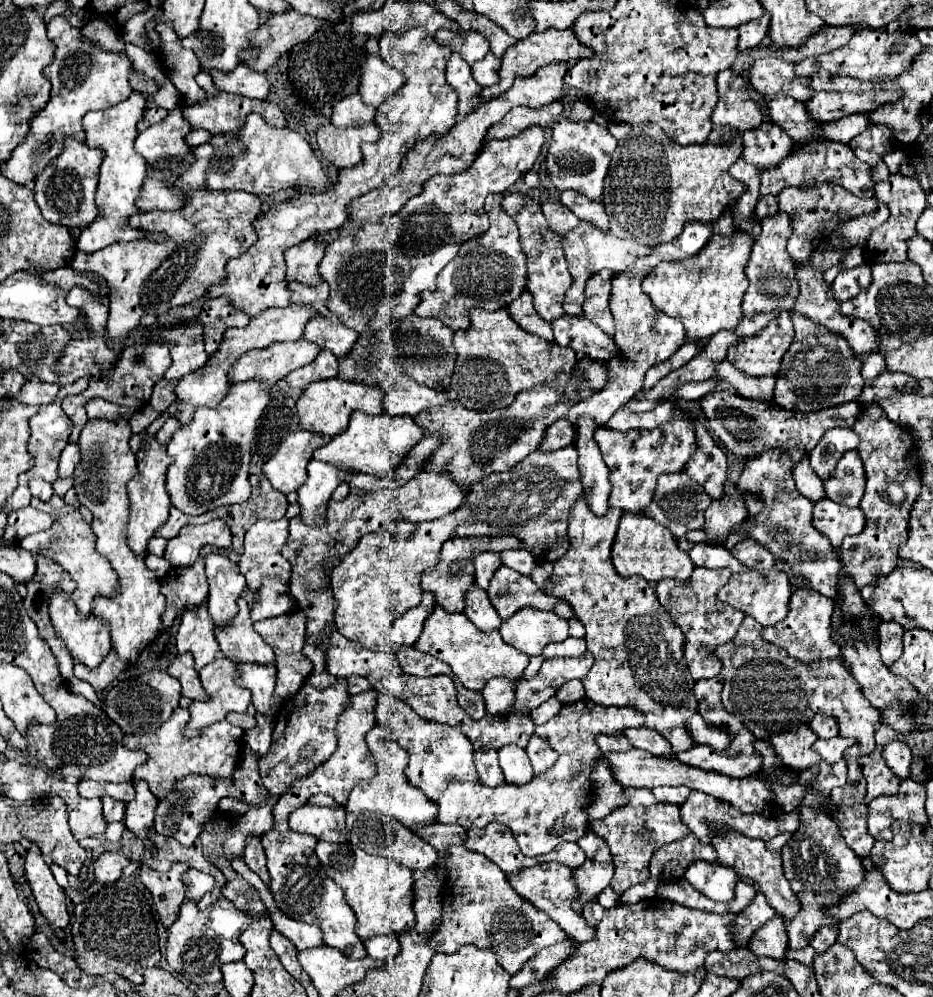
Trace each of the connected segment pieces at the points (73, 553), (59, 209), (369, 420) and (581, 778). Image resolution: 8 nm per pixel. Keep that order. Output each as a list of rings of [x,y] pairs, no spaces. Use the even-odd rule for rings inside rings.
[[[52,496],[48,502],[32,498],[30,504],[42,512],[48,512],[54,518],[54,524],[46,532],[26,536],[20,544],[34,554],[42,554],[42,556],[58,562],[72,576],[72,580],[78,584],[78,590],[72,592],[72,600],[78,606],[78,612],[90,614],[92,612],[92,600],[96,598],[96,594],[112,596],[116,592],[116,572],[112,572],[110,562],[102,554],[98,554],[98,550],[94,548],[96,536],[94,536],[90,524],[86,524],[84,518],[80,516],[80,512],[76,512],[70,504],[66,504],[58,496]]]
[[[66,140],[64,150],[58,158],[54,158],[48,168],[38,176],[34,186],[34,198],[42,210],[42,216],[52,224],[62,224],[66,228],[86,228],[98,216],[94,196],[98,184],[98,168],[104,160],[102,150],[92,150],[88,144]]]
[[[354,412],[350,416],[346,432],[332,436],[328,444],[318,448],[318,452],[312,454],[314,460],[350,470],[350,472],[364,472],[372,476],[388,476],[398,468],[398,460],[402,454],[410,452],[418,442],[422,440],[422,430],[414,424],[410,416],[370,416],[362,412]]]
[[[388,694],[378,698],[376,718],[382,726],[390,728],[398,744],[408,750],[410,762],[406,766],[406,778],[438,806],[438,822],[458,824],[466,830],[498,822],[514,832],[524,856],[540,856],[554,850],[554,846],[562,842],[578,842],[582,838],[588,828],[586,808],[592,798],[590,772],[600,758],[600,748],[594,744],[594,736],[612,736],[622,734],[624,728],[644,726],[642,716],[638,716],[632,708],[606,708],[586,698],[578,704],[566,704],[554,718],[534,730],[560,754],[558,762],[544,774],[534,776],[528,784],[516,786],[504,782],[498,788],[488,788],[480,782],[474,768],[474,746],[458,728],[424,720],[412,708],[406,708],[402,700]]]

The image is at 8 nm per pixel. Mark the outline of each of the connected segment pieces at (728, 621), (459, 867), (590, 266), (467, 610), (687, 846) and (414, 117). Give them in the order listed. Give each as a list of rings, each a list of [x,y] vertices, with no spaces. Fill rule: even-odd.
[[[696,566],[690,580],[686,582],[686,586],[676,586],[676,580],[660,580],[656,584],[656,594],[658,594],[660,604],[670,614],[670,618],[678,624],[678,628],[682,630],[682,634],[686,638],[684,640],[684,660],[686,660],[688,670],[694,680],[718,676],[722,664],[714,656],[714,648],[718,644],[724,644],[730,638],[734,638],[734,634],[738,632],[738,628],[744,620],[744,614],[740,610],[732,608],[730,604],[722,604],[718,600],[718,590],[728,582],[730,574],[732,572],[728,568],[710,570],[710,568]]]
[[[448,846],[448,858],[444,866],[448,868],[448,878],[442,892],[442,922],[426,938],[426,944],[434,952],[456,952],[462,944],[474,944],[482,950],[490,950],[498,956],[498,964],[514,976],[522,964],[534,958],[542,948],[568,940],[566,932],[550,920],[544,912],[538,912],[528,900],[522,900],[510,884],[506,884],[506,874],[490,862],[486,856],[466,850],[464,846]]]
[[[580,222],[574,230],[566,232],[562,246],[564,246],[564,252],[566,252],[566,260],[568,260],[568,270],[572,274],[572,286],[566,292],[564,310],[566,310],[566,314],[574,314],[574,316],[582,316],[584,288],[586,288],[586,282],[592,274],[600,272],[602,268],[608,268],[612,272],[624,272],[640,256],[648,254],[648,248],[640,250],[640,246],[634,240],[624,240],[624,238],[614,236],[612,232],[602,232],[600,228],[596,228],[590,222]]]
[[[474,582],[468,592],[466,592],[466,606],[464,606],[464,614],[484,632],[490,632],[494,628],[500,628],[502,620],[500,616],[494,612],[494,606],[490,604],[486,592],[482,588],[478,588],[478,584]]]
[[[688,834],[682,840],[664,844],[654,852],[650,860],[650,876],[656,880],[676,880],[682,878],[686,872],[686,866],[696,860],[716,862],[718,856],[710,844],[700,842],[694,834]]]
[[[412,28],[406,34],[394,34],[388,30],[380,40],[380,48],[382,58],[406,76],[402,92],[385,100],[376,110],[380,140],[376,144],[362,144],[362,162],[352,168],[342,168],[338,172],[336,184],[326,192],[300,194],[294,200],[272,206],[264,216],[256,218],[256,244],[252,244],[242,256],[226,262],[226,280],[208,290],[210,298],[228,296],[230,304],[236,310],[246,312],[250,318],[272,306],[288,306],[290,290],[286,284],[284,252],[320,232],[340,228],[348,220],[348,204],[354,198],[380,188],[390,176],[398,174],[408,148],[414,148],[418,140],[424,140],[428,136],[444,136],[454,126],[458,114],[458,98],[444,78],[444,70],[452,50],[438,44],[436,38],[428,36],[424,28]]]

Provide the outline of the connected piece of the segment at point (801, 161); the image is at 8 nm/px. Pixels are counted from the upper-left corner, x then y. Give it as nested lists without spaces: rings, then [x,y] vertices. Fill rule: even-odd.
[[[818,140],[812,142],[812,148],[802,148],[794,154],[790,154],[788,158],[784,158],[776,168],[762,172],[760,174],[760,192],[762,196],[768,194],[780,194],[784,188],[806,188],[806,186],[820,186],[824,182],[832,182],[832,184],[842,184],[848,192],[852,192],[854,196],[874,196],[874,182],[872,182],[872,172],[868,164],[862,164],[862,160],[858,160],[854,156],[854,152],[850,150],[848,144],[844,142],[834,142],[834,140]]]

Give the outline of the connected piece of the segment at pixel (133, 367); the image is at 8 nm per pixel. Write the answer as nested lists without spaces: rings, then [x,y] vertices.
[[[146,342],[146,344],[134,344],[128,346],[126,350],[122,350],[116,368],[112,370],[110,376],[106,376],[106,382],[98,380],[98,378],[90,378],[88,388],[82,394],[76,396],[66,396],[62,400],[62,410],[66,412],[66,416],[72,420],[72,434],[68,438],[68,442],[76,442],[80,428],[88,422],[88,414],[86,414],[86,402],[90,402],[92,398],[102,398],[108,400],[112,404],[118,406],[126,406],[126,408],[142,408],[144,404],[150,402],[150,394],[152,394],[152,386],[164,378],[164,372],[170,368],[170,344],[158,344],[158,342]]]

